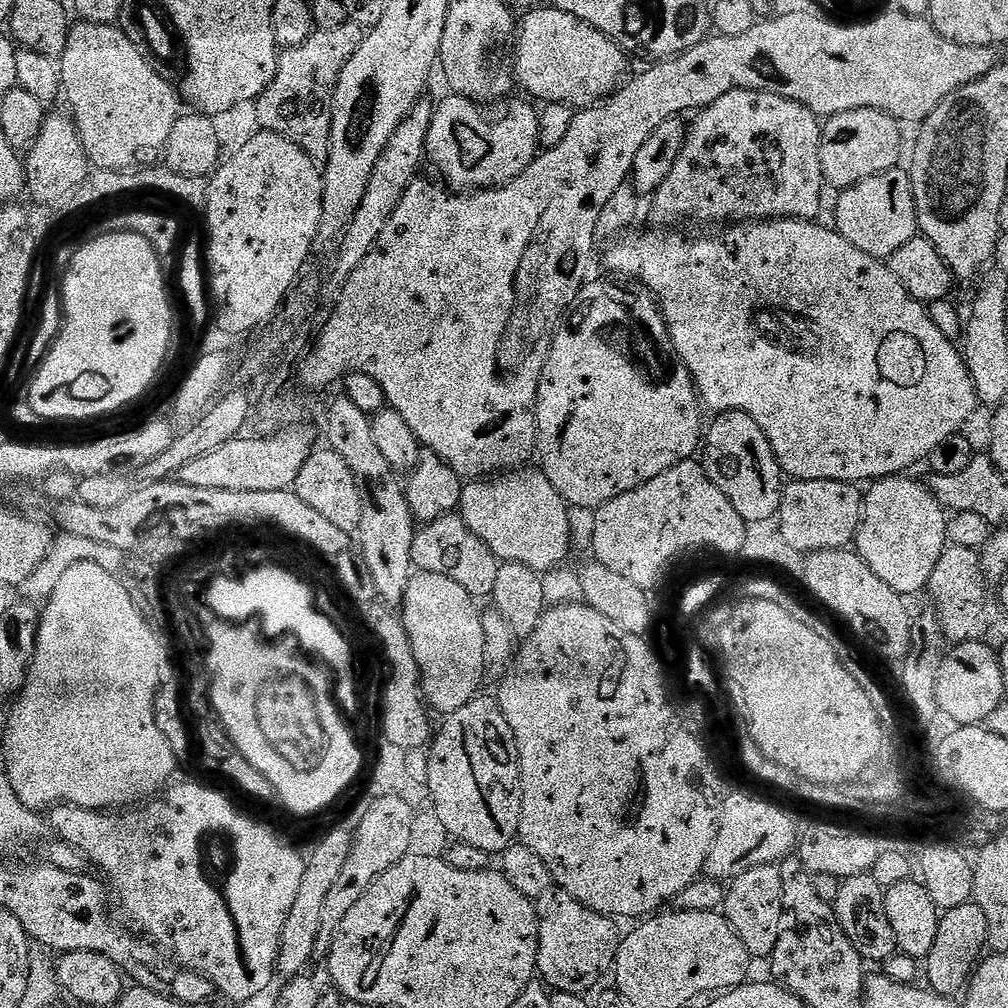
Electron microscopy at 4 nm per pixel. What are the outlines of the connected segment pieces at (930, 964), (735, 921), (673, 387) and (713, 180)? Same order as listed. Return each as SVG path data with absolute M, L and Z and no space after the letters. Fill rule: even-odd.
M968 901L962 906L956 906L947 909L940 917L938 935L934 938L934 944L931 946L931 952L924 962L924 976L928 978L927 985L935 994L946 997L957 997L965 991L971 981L972 973L975 972L983 957L982 950L988 942L989 923L986 921L986 914L983 914L982 908L977 906L975 901Z
M774 864L758 866L736 877L727 885L722 912L731 922L738 938L742 938L749 957L771 957L774 946L778 946L778 934L784 913L782 873L779 867Z
M592 278L580 289L579 294L576 295L576 301L568 309L560 327L556 330L556 337L552 339L552 349L548 352L546 366L542 370L542 378L538 382L538 394L536 395L538 460L540 456L538 468L550 482L550 486L554 486L554 490L558 490L558 494L563 498L565 504L574 507L601 508L606 502L658 478L658 474L670 470L676 464L681 464L683 460L693 459L701 447L702 429L706 424L706 421L704 422L700 417L702 401L697 393L696 384L692 381L688 367L680 361L680 356L674 350L674 342L670 338L664 314L656 302L656 297L638 280L612 279L616 280Z
M734 90L730 94L722 94L718 102L699 109L697 118L687 129L684 145L678 154L678 162L674 162L674 170L670 170L666 182L651 197L652 216L660 226L680 226L676 224L688 224L693 220L696 224L720 224L729 222L755 222L758 220L812 220L820 212L820 199L824 196L826 181L822 174L822 162L820 161L820 133L821 121L806 106L794 102L790 98L782 98L773 92L759 92L758 90Z

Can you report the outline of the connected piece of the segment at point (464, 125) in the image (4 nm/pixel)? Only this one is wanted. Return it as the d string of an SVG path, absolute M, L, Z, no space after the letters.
M448 94L441 104L435 105L432 113L427 155L431 163L433 160L440 167L445 180L443 183L453 184L448 186L456 190L479 190L507 184L514 177L521 176L541 151L540 113L535 107L532 109L528 104L516 104L501 120L496 120L493 124L480 111L482 108L477 101L468 100L465 96Z

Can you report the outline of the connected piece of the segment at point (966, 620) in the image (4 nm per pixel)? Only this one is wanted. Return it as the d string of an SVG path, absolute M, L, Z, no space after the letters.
M954 546L945 547L930 585L930 593L936 602L935 615L944 628L944 635L949 641L964 644L968 641L983 641L988 631L996 624L1002 608L1001 597L997 589L992 589L993 581L984 571L981 553L974 548Z

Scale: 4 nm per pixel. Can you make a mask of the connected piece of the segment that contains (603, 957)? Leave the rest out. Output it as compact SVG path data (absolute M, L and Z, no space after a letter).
M553 886L546 894L535 897L536 921L538 922L538 958L536 971L539 979L549 989L556 992L569 992L572 995L584 996L603 978L613 971L616 955L620 949L622 932L616 929L617 921L611 916L604 916L593 908L587 908L578 898L574 898L564 888Z

